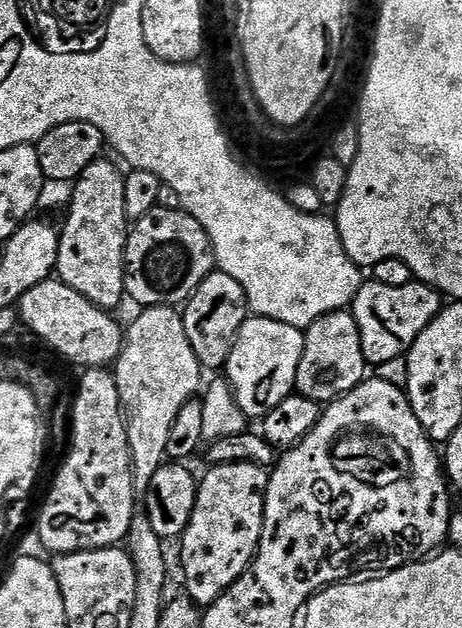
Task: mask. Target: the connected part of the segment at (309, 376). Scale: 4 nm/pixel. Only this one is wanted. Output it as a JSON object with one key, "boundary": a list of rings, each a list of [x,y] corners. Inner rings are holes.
{"boundary":[[[351,311],[331,312],[318,318],[304,332],[304,349],[302,362],[298,362],[295,391],[317,402],[336,400],[366,379],[364,368],[366,361],[358,322],[354,322]]]}

